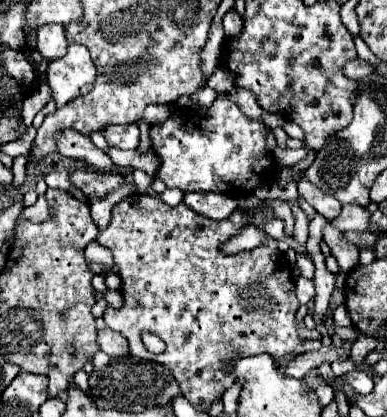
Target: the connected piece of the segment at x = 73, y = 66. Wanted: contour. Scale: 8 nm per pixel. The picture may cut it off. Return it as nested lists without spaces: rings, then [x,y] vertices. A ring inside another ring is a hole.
[[[70,44],[66,56],[52,60],[46,74],[46,82],[54,92],[56,108],[62,108],[84,92],[90,92],[94,78],[96,66],[90,58],[88,48]]]

